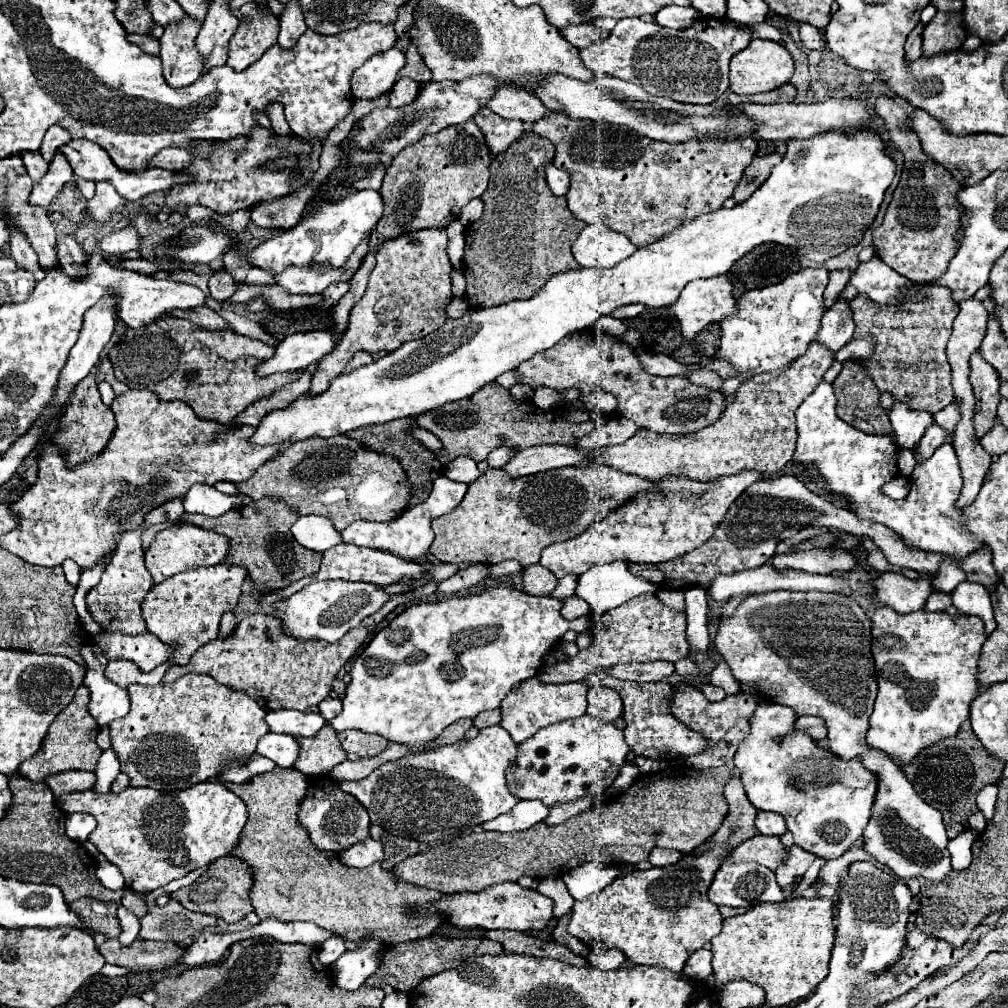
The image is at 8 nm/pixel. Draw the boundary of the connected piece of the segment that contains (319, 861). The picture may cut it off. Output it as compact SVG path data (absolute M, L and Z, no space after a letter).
M277 766L267 774L253 776L245 784L225 784L225 786L231 792L235 792L247 806L247 824L243 826L239 844L231 850L231 854L243 860L253 872L251 904L259 918L275 916L281 922L297 922L297 920L313 922L319 928L325 928L347 940L357 942L361 938L373 938L383 944L397 944L397 942L425 938L433 934L433 930L443 922L441 916L431 914L429 906L425 906L429 902L439 900L439 896L443 896L437 890L429 890L417 884L407 884L395 878L393 872L385 872L379 862L363 870L349 868L341 864L335 852L323 852L311 844L307 830L297 820L299 804L303 800L303 794L307 794L307 788L309 788L309 778L297 772L295 768Z

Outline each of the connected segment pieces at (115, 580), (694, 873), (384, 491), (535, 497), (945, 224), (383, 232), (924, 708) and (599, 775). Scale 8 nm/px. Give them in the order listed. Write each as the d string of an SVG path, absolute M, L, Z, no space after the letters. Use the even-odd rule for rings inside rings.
M181 498L169 500L165 504L161 504L159 508L151 510L145 516L145 522L135 528L135 530L127 530L123 534L119 534L117 538L117 548L109 560L109 564L105 566L105 572L101 576L101 582L87 594L87 610L91 612L91 616L95 618L95 622L105 630L105 632L125 632L125 634L143 634L145 632L145 620L141 616L141 602L147 596L147 592L153 586L153 578L145 568L143 562L143 546L141 546L141 534L145 528L159 524L159 522L177 522L183 516L183 502Z
M735 766L731 768L731 780L727 782L723 794L729 802L729 814L721 828L707 840L707 844L713 844L711 852L703 856L687 854L673 866L633 870L623 878L617 878L607 888L575 902L569 932L591 948L617 948L635 964L661 964L671 972L681 972L687 958L695 950L703 948L721 930L723 918L719 908L707 898L715 870L739 842L745 842L757 834L757 810L747 800L745 788L739 780L739 770Z
M333 436L331 440L311 438L311 440L291 444L285 452L281 452L279 458L269 460L261 468L257 468L249 480L239 482L237 490L241 494L247 494L253 500L261 500L261 498L281 500L299 516L321 514L333 522L337 532L343 532L355 520L389 522L389 520L393 520L395 514L403 512L403 508L407 506L407 502L411 498L411 488L407 486L407 476L405 476L403 468L399 468L399 462L395 458L391 460L391 456L387 456L387 454L377 454L373 450L367 450L361 444L357 444L357 440L351 440L347 436Z
M603 464L547 470L519 480L511 480L505 470L487 468L479 480L469 484L465 498L453 512L431 520L435 532L431 554L451 564L499 564L513 558L523 566L531 566L539 562L543 548L549 544L575 538L591 522L619 508L629 496L633 498L639 490L655 486L651 480Z
M879 96L875 100L875 112L883 118L889 132L889 140L903 154L903 174L893 200L887 208L883 224L873 232L873 244L877 256L891 266L901 276L927 284L943 276L947 264L959 246L959 218L963 216L963 206L957 200L957 192L963 188L941 164L935 164L919 144L917 134L911 128L911 118L907 110L895 102L895 98Z
M473 120L423 136L417 144L399 152L389 164L381 186L385 214L375 228L379 244L421 228L445 228L457 220L461 208L485 192L489 164L491 152Z
M877 606L871 616L873 622L873 658L877 668L879 694L871 714L871 728L867 744L887 752L897 766L909 764L923 748L955 736L961 722L969 716L969 704L977 696L975 680L981 646L987 640L983 622L977 616L951 616L947 612L917 610L911 614L897 614L887 606Z
M583 714L581 718L545 726L523 744L517 744L515 768L507 772L507 782L515 798L537 798L545 806L571 802L587 794L597 796L605 792L619 776L627 752L629 746L625 744L623 732L617 730L615 724Z

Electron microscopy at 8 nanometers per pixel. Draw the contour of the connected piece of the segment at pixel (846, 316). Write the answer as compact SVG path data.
M839 298L835 302L835 308L825 312L819 336L815 336L813 342L823 344L829 352L837 352L853 338L853 332L855 324L851 318L851 308L847 302L843 302L843 298Z

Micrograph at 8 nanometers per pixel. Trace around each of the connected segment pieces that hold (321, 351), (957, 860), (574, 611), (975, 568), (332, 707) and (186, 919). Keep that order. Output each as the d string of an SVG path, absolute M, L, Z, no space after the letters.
M329 330L291 334L275 346L275 356L255 366L255 372L263 378L277 372L305 370L311 364L317 364L335 346L337 342L333 342L333 334Z
M971 830L961 832L957 838L949 840L947 850L951 854L951 864L955 870L965 870L971 864L971 844L973 844L975 836Z
M571 596L565 600L563 608L561 608L561 614L565 616L565 620L575 620L575 618L581 618L589 612L589 604L577 596Z
M977 548L971 552L971 556L967 556L967 560L961 562L961 568L967 574L969 582L979 582L987 588L999 582L999 576L991 564L991 548Z
M325 698L319 702L319 714L325 718L325 720L331 720L339 714L341 710L341 700L339 698Z
M169 900L165 906L151 906L141 918L139 938L143 940L169 940L177 946L187 946L191 938L209 926L215 926L217 918L209 914L197 914L183 908L177 900Z

